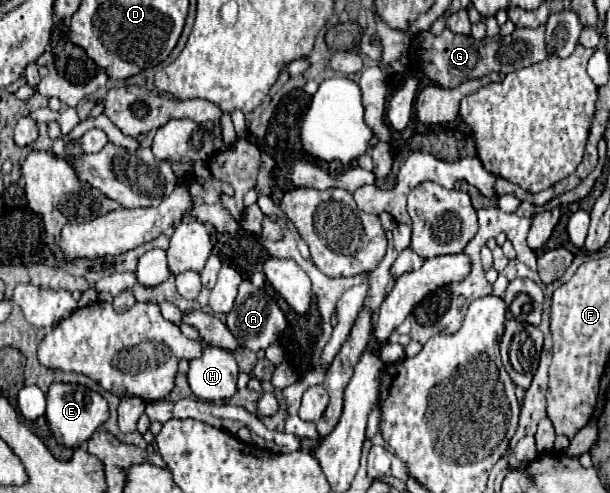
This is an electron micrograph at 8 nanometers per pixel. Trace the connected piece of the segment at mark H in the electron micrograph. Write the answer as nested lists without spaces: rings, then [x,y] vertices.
[[[208,347],[200,359],[190,361],[188,383],[202,401],[228,401],[236,393],[236,379],[238,363],[226,349]]]

